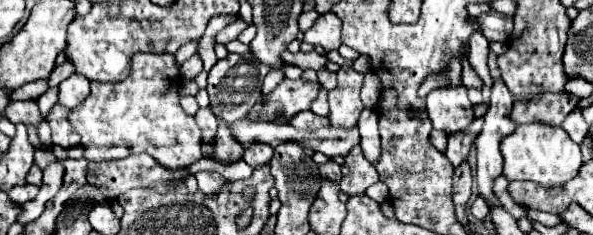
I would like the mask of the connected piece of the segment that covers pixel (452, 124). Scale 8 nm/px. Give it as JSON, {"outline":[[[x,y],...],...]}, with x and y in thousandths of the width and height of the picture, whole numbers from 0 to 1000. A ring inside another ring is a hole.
{"outline":[[[742,370],[718,413],[718,472],[728,540],[745,557],[752,583],[786,566],[799,515],[799,472],[789,430],[789,379],[779,370]]]}

